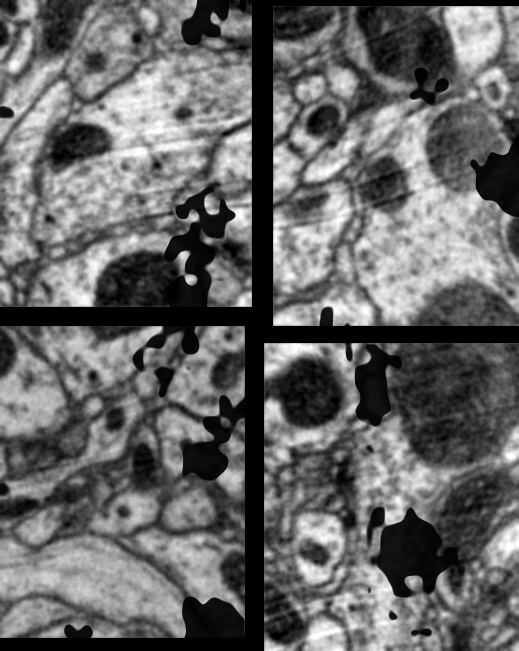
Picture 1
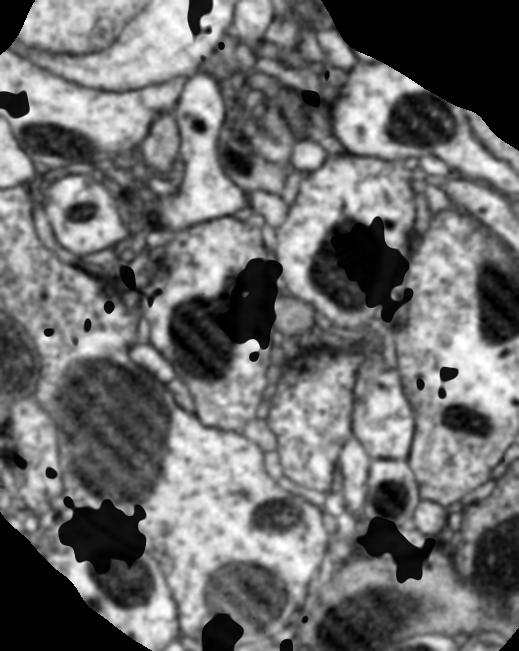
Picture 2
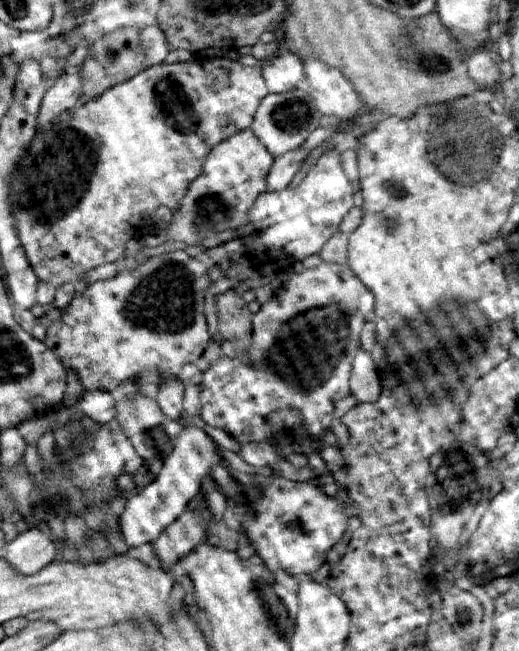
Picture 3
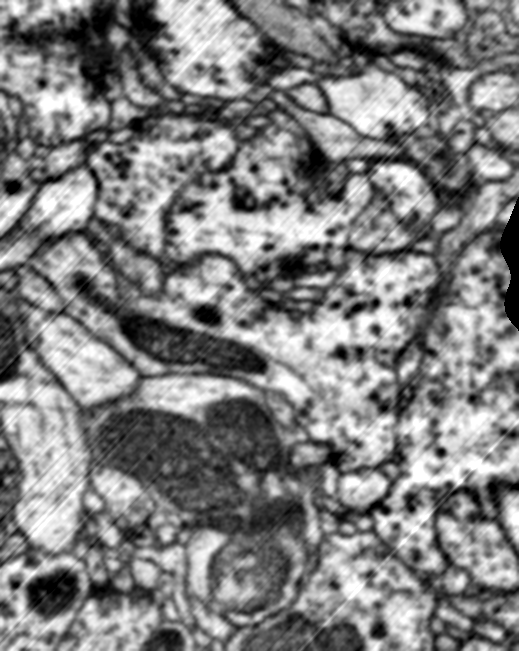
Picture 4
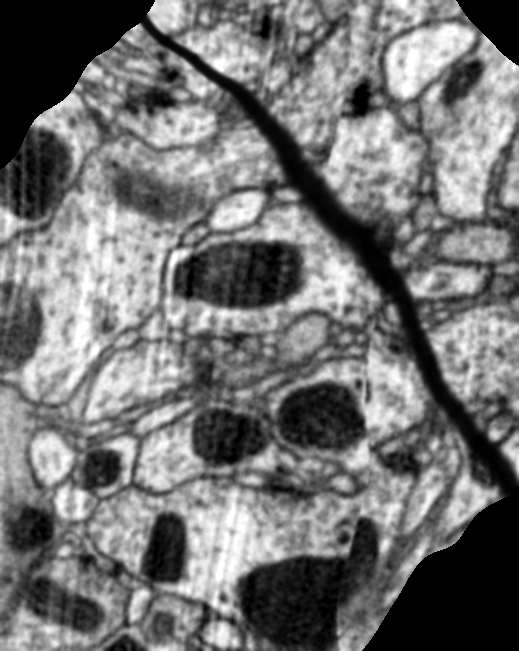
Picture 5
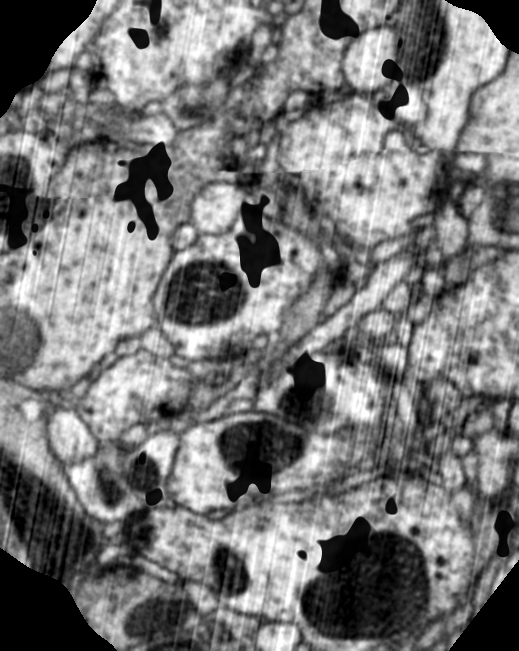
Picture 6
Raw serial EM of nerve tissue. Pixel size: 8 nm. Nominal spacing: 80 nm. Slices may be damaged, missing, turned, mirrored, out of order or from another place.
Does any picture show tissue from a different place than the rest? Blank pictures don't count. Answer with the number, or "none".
4

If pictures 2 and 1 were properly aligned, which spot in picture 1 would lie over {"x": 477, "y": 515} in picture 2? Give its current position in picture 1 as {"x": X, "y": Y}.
{"x": 278, "y": 57}

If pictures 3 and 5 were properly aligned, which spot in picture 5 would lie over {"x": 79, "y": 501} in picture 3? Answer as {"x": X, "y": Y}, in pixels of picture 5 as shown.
{"x": 501, "y": 335}

